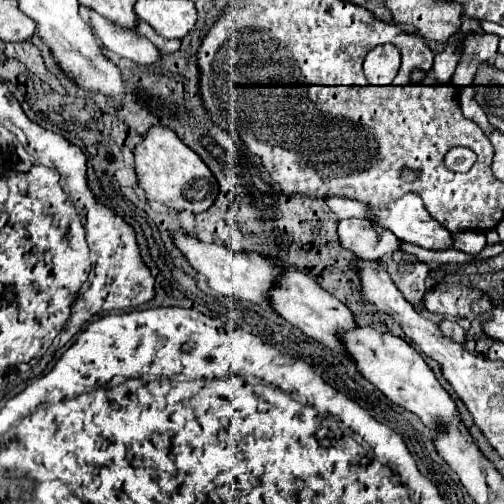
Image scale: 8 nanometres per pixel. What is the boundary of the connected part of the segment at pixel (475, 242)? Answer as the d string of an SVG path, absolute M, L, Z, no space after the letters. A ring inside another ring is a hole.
M466 230L466 232L456 232L454 234L454 250L466 252L470 256L476 256L484 250L486 246L486 236L482 232L474 232L474 230Z

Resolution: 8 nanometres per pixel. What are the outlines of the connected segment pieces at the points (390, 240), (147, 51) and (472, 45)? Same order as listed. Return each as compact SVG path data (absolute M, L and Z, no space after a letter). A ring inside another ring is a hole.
M364 218L340 220L338 234L342 246L354 252L360 260L380 262L382 256L400 250L400 240L390 230L374 226Z
M90 12L90 26L102 44L114 54L128 58L142 66L154 66L160 60L160 50L146 38L128 28L116 26L104 16ZM132 32L132 34L130 34Z
M472 32L470 40L464 43L462 59L458 62L454 76L452 76L452 84L458 88L470 86L474 80L474 72L478 70L478 64L482 64L484 60L490 60L496 56L498 50L498 36L494 34L480 34L480 32Z

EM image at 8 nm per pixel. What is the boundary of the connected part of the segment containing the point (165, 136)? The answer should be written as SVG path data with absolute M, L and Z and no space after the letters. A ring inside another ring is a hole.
M152 126L142 144L134 148L134 156L138 186L144 190L146 200L150 202L160 202L174 210L190 210L194 214L200 214L208 210L220 194L220 184L210 168L170 128Z

